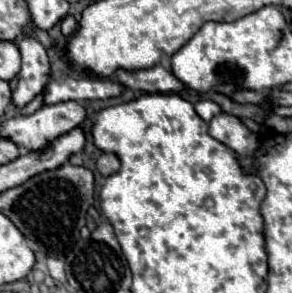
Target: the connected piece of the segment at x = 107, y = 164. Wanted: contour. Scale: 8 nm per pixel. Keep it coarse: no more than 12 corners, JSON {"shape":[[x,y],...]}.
{"shape":[[102,154],[96,168],[102,176],[112,176],[120,170],[116,154]]}

